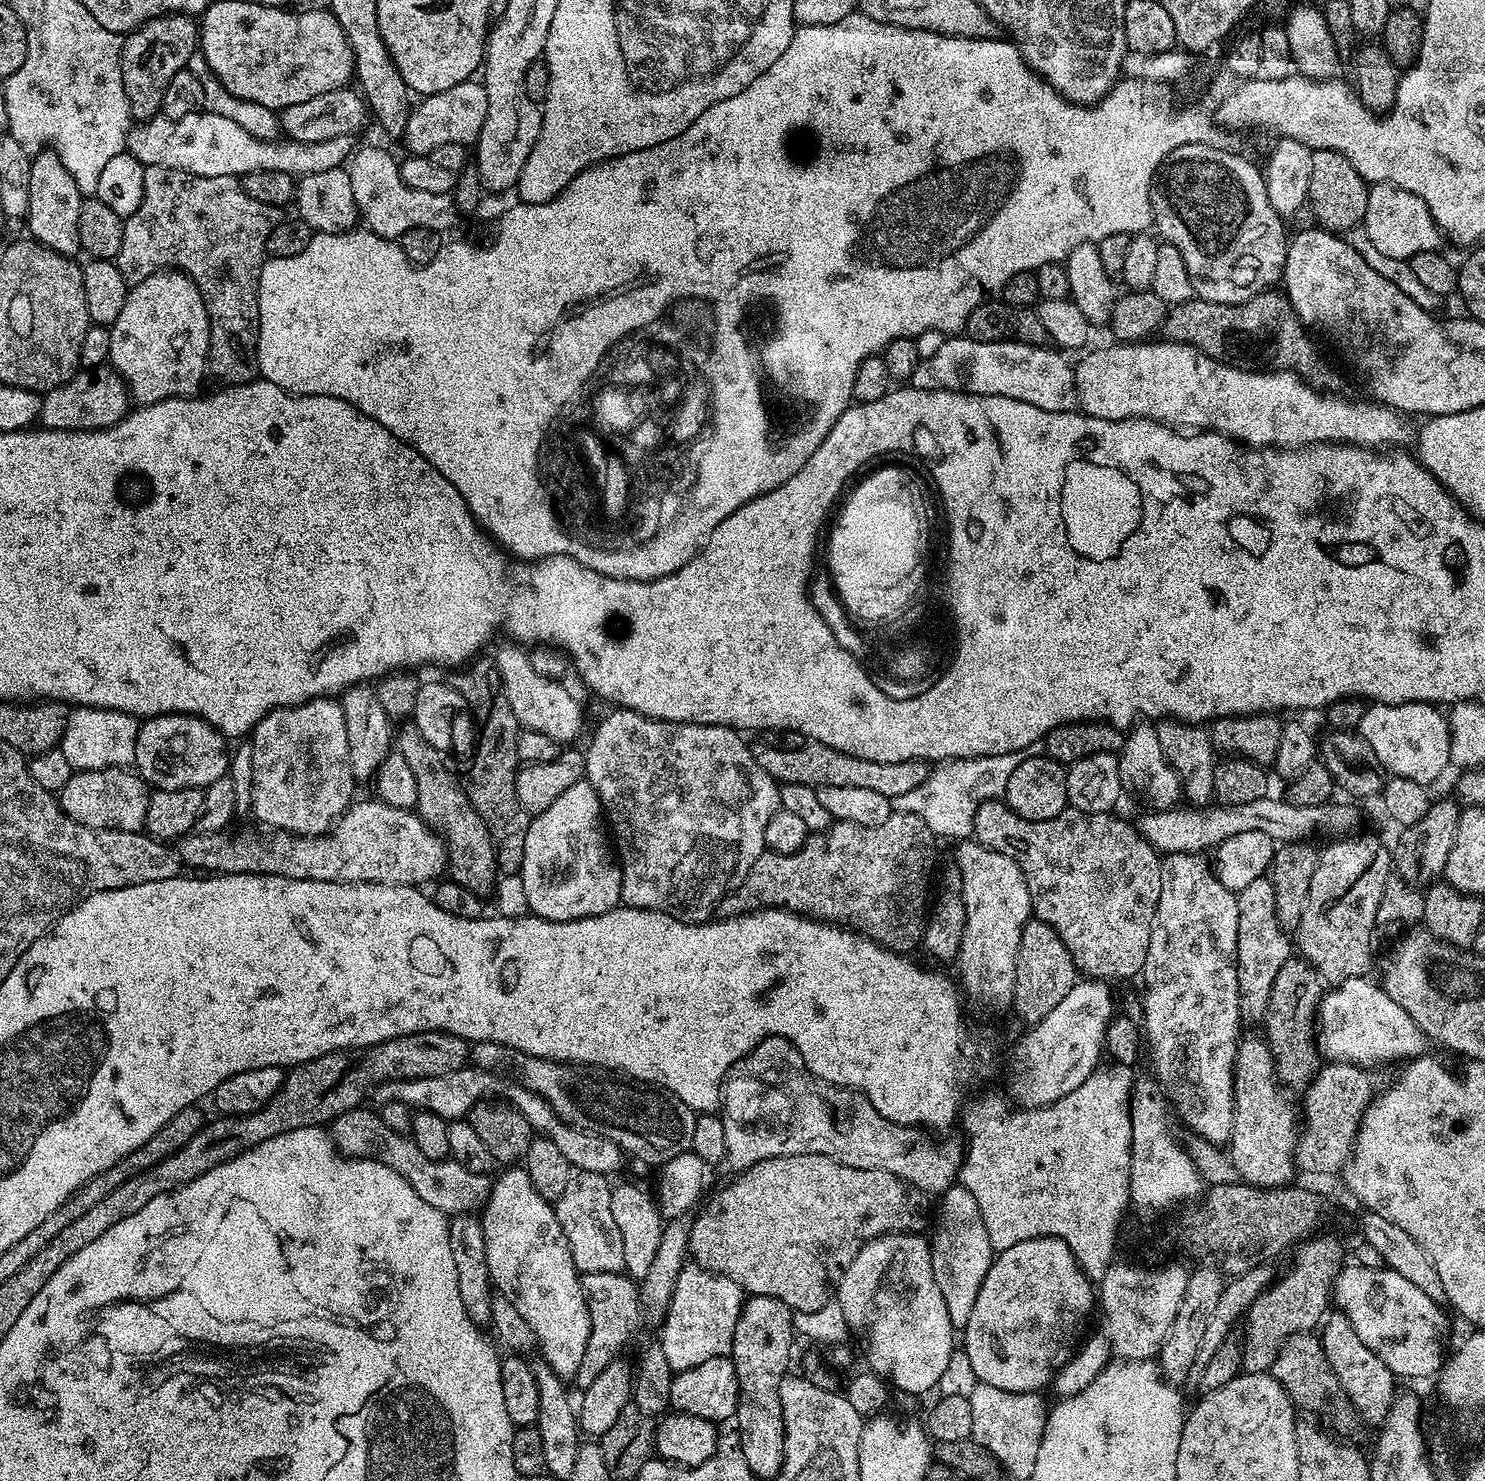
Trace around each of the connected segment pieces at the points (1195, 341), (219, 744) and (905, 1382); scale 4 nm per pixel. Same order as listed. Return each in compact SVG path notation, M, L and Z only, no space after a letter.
M1280 290L1259 292L1241 304L1215 304L1199 298L1173 304L1162 325L1162 336L1173 344L1194 346L1223 364L1234 364L1245 370L1294 372L1313 388L1331 389L1331 366L1316 353L1309 329Z
M181 712L150 716L138 730L134 768L153 789L206 789L210 782L218 782L218 778L229 775L228 744L226 737L200 716L187 716Z
M888 1232L866 1242L842 1274L834 1293L849 1329L860 1335L860 1344L864 1347L862 1355L871 1358L872 1364L881 1370L881 1377L900 1392L930 1391L947 1374L948 1363L952 1360L954 1329L950 1314L946 1314L946 1302L942 1302L938 1282L934 1282L932 1249L929 1241L922 1237L914 1232Z

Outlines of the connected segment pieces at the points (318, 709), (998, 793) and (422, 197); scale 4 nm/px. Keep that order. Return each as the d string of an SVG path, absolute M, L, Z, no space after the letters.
M317 696L305 704L275 708L256 723L250 733L253 750L251 815L256 815L268 830L294 836L322 836L331 832L357 795L358 782L350 766L350 741L346 739L346 714L339 699Z
M1011 752L937 763L929 771L922 786L914 786L914 790L898 794L891 800L892 810L918 814L918 818L922 818L922 822L930 826L930 830L937 838L949 836L952 842L967 841L973 835L972 827L978 814L978 806L982 806L982 802L987 800L1000 800L1003 797L1006 782L1010 782L1010 774L1018 770L1024 757L1024 752Z
M357 147L347 165L350 174L350 187L354 190L354 202L357 213L366 223L367 231L384 236L387 240L396 240L406 230L432 228L443 233L444 228L452 228L458 219L456 203L451 195L425 194L406 186L400 177L400 165L397 157L392 157L384 148Z

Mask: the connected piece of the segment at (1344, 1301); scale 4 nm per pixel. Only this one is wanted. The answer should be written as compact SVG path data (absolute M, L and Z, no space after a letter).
M1351 1264L1341 1268L1332 1283L1332 1300L1335 1307L1350 1318L1350 1326L1354 1326L1358 1338L1390 1366L1393 1376L1409 1376L1412 1380L1435 1377L1443 1368L1446 1356L1444 1335L1448 1332L1448 1320L1441 1305L1432 1300L1430 1294L1422 1294L1414 1282L1402 1278L1393 1268Z

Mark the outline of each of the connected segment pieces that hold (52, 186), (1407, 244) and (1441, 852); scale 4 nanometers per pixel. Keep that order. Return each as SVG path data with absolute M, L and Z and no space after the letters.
M51 150L37 152L32 156L30 166L30 206L26 223L27 235L42 246L63 256L75 257L81 251L78 234L78 214L82 197L70 170L62 166L62 158Z
M1373 184L1366 198L1366 214L1362 231L1370 234L1374 246L1390 258L1409 261L1422 251L1434 251L1441 247L1442 233L1436 227L1436 220L1430 214L1426 202L1410 190L1402 190L1393 184Z
M1433 799L1426 814L1418 818L1408 828L1400 828L1400 837L1396 840L1396 848L1391 849L1394 872L1407 884L1427 886L1441 879L1446 870L1446 858L1450 858L1450 849L1454 846L1454 834L1458 834L1461 805L1455 799Z

